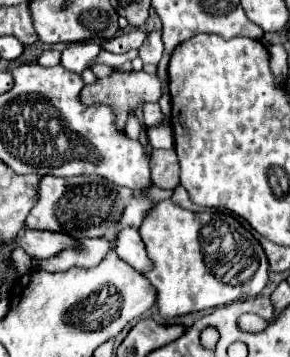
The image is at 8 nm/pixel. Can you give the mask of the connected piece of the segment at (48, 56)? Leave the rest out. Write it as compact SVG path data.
M44 51L38 59L36 59L38 65L42 67L54 67L60 63L60 51Z

